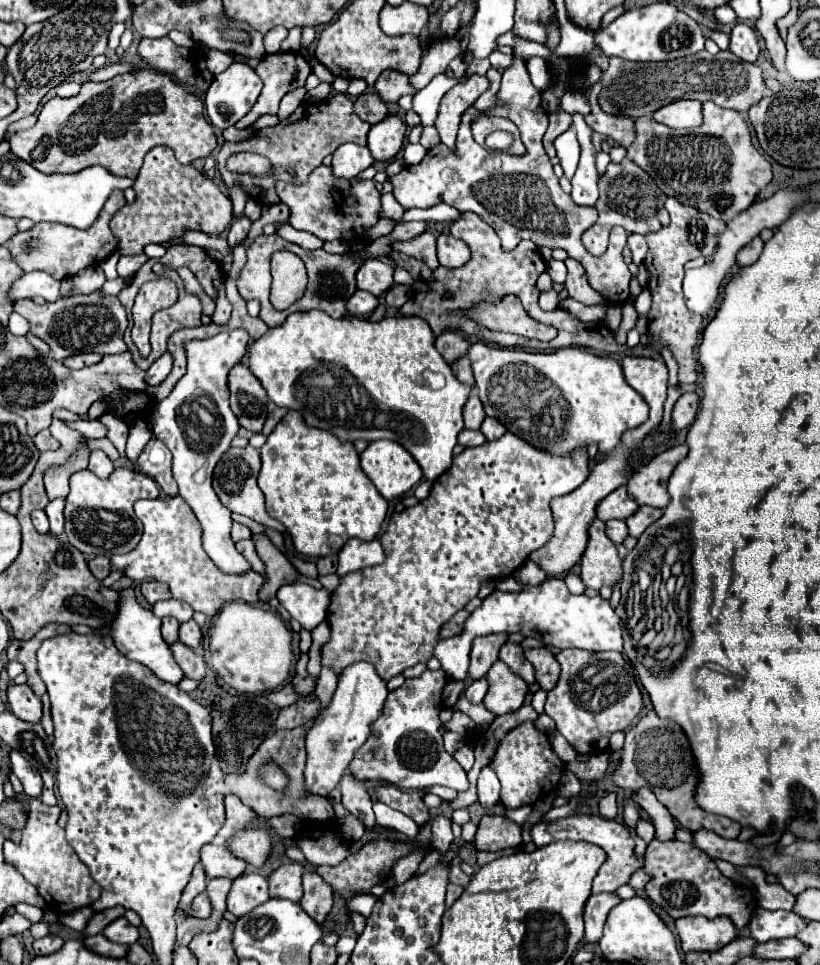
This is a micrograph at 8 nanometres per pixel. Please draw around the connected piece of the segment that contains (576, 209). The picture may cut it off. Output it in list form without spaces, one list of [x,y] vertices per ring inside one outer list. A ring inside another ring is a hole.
[[[514,57],[514,63],[506,67],[498,91],[512,91],[512,107],[496,105],[486,113],[512,119],[520,129],[522,141],[526,143],[526,153],[522,157],[516,157],[508,153],[480,149],[480,145],[472,139],[470,133],[470,123],[480,111],[476,107],[470,107],[462,115],[456,149],[448,149],[440,143],[426,153],[422,163],[404,167],[398,175],[390,177],[396,201],[406,209],[426,209],[438,203],[448,203],[462,213],[472,211],[498,231],[502,247],[508,251],[514,249],[522,239],[530,239],[538,247],[566,249],[570,257],[578,259],[584,265],[590,287],[602,293],[606,303],[626,303],[630,299],[629,283],[632,279],[628,265],[622,259],[622,249],[626,247],[626,231],[622,227],[614,227],[609,236],[608,249],[600,257],[594,257],[584,249],[580,235],[584,229],[596,223],[598,213],[594,207],[576,205],[572,197],[564,193],[558,185],[558,179],[552,171],[552,163],[542,147],[542,137],[548,127],[548,115],[540,107],[540,91],[532,85],[526,71],[526,63],[522,59]]]

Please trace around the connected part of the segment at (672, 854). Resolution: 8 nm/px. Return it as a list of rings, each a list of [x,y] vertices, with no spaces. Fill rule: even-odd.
[[[652,839],[644,853],[644,867],[650,881],[646,883],[646,897],[662,907],[672,919],[688,917],[688,915],[704,915],[704,917],[728,917],[732,923],[748,923],[756,901],[746,893],[740,885],[726,879],[712,857],[702,853],[698,847],[690,843],[682,843],[678,839],[658,841]]]

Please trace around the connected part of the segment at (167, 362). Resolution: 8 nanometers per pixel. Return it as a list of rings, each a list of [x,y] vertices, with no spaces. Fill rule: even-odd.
[[[166,351],[160,359],[156,359],[156,363],[146,371],[146,383],[150,383],[150,385],[160,385],[166,377],[168,377],[168,373],[170,373],[170,369],[172,369],[172,355]]]

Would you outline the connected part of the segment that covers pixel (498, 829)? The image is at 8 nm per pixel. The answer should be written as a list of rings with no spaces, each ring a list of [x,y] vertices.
[[[484,815],[478,825],[474,845],[478,851],[500,851],[518,847],[522,843],[522,829],[502,815]]]

